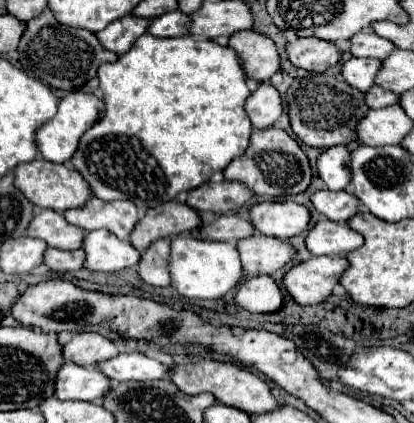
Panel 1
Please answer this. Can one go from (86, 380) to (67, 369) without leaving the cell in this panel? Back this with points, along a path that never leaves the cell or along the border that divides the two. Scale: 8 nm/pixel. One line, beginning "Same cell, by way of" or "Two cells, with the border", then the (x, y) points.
Same cell, by way of (77, 377)

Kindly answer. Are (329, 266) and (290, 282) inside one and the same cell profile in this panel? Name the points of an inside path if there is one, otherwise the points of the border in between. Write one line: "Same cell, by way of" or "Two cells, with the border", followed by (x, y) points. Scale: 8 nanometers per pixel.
Same cell, by way of (308, 270)

